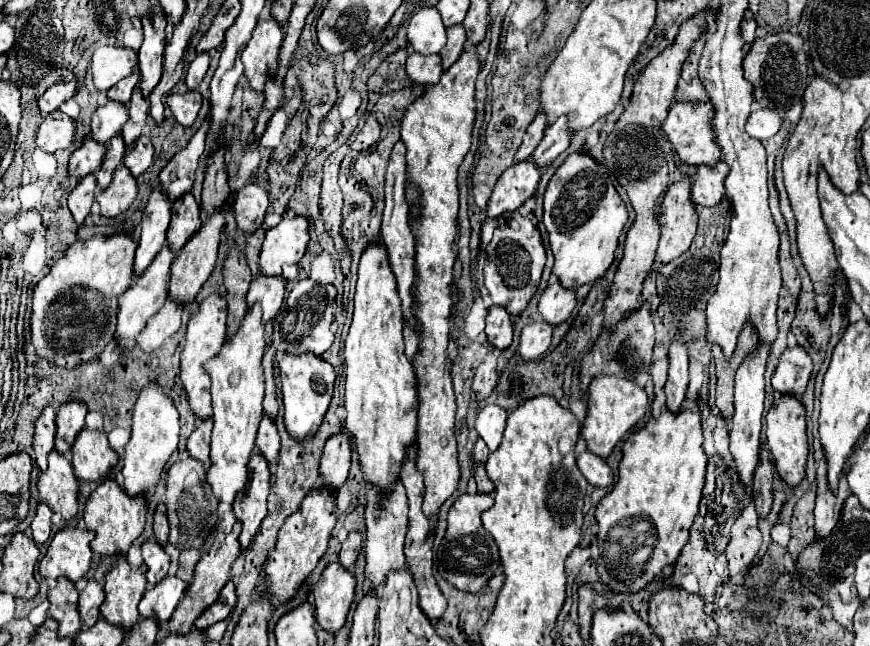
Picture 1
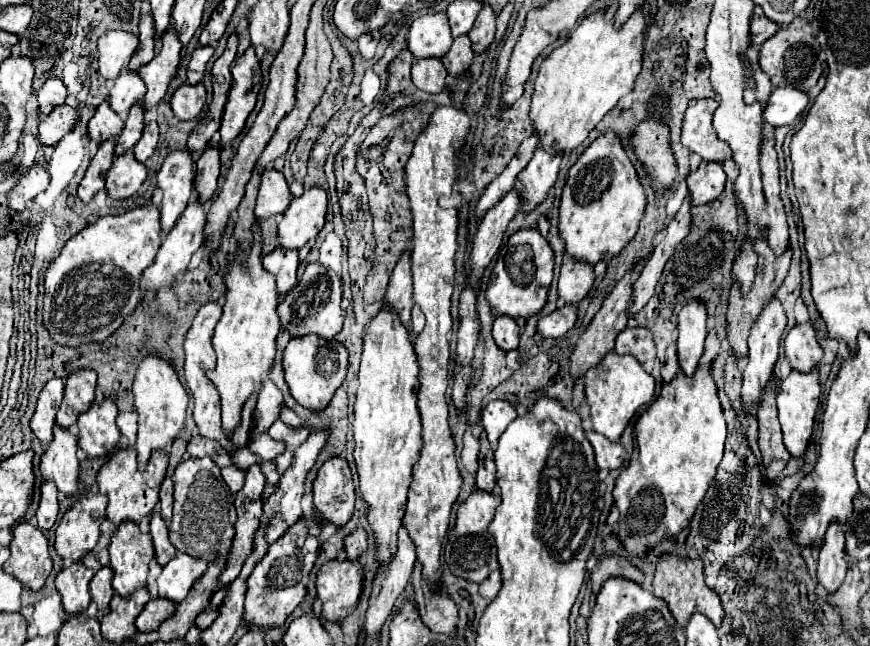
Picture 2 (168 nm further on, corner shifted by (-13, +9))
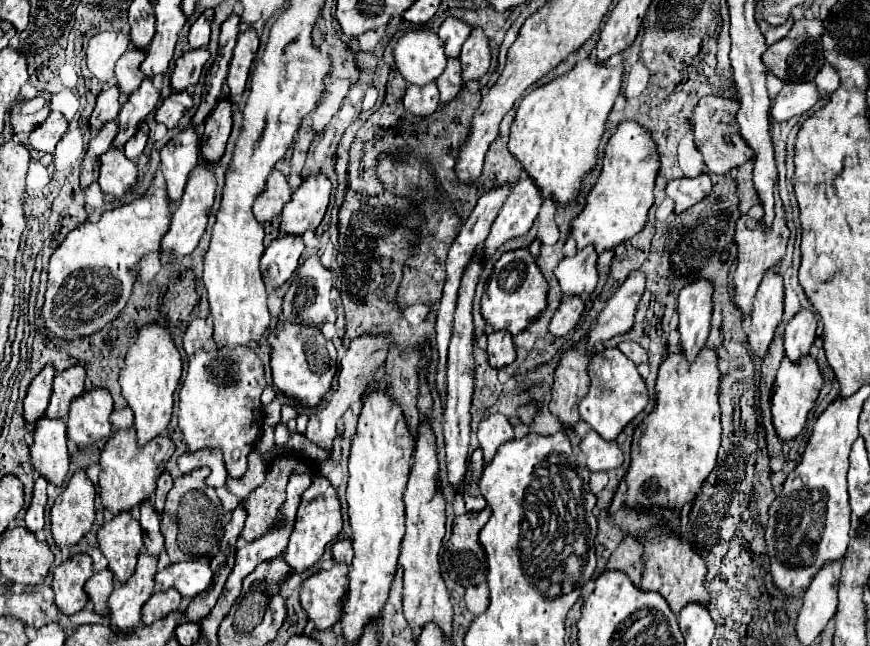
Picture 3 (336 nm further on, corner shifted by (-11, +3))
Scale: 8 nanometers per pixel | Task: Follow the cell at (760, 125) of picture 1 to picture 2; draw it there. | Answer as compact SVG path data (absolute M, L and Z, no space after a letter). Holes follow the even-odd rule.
M776 88L764 110L764 120L774 128L792 124L806 106L808 106L806 92L794 90L794 88Z

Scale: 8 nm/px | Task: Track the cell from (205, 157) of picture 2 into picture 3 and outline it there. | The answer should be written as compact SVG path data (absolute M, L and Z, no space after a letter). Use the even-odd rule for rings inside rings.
M222 98L204 124L204 134L200 138L200 158L206 160L208 164L220 162L220 158L224 156L230 130L232 130L230 100Z

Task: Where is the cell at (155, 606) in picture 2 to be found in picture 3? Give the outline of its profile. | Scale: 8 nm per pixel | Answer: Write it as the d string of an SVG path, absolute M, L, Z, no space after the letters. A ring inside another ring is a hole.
M170 588L170 592L156 592L142 608L142 622L150 626L152 622L160 620L162 616L168 616L172 610L176 610L182 602L182 596Z

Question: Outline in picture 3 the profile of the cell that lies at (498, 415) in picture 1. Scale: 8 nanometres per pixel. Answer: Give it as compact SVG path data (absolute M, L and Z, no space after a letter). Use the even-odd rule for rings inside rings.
M504 414L486 416L478 426L478 440L480 440L482 452L484 452L486 464L494 458L498 446L504 444L506 440L512 440L512 438L514 438L512 424L508 422L508 418Z

